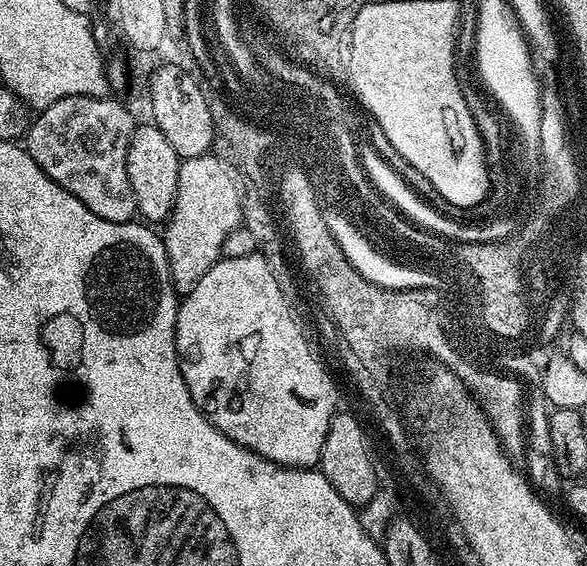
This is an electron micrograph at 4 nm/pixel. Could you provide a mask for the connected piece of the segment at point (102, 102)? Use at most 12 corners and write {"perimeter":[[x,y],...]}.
{"perimeter":[[69,95],[25,134],[33,163],[93,215],[136,216],[114,96]]}

